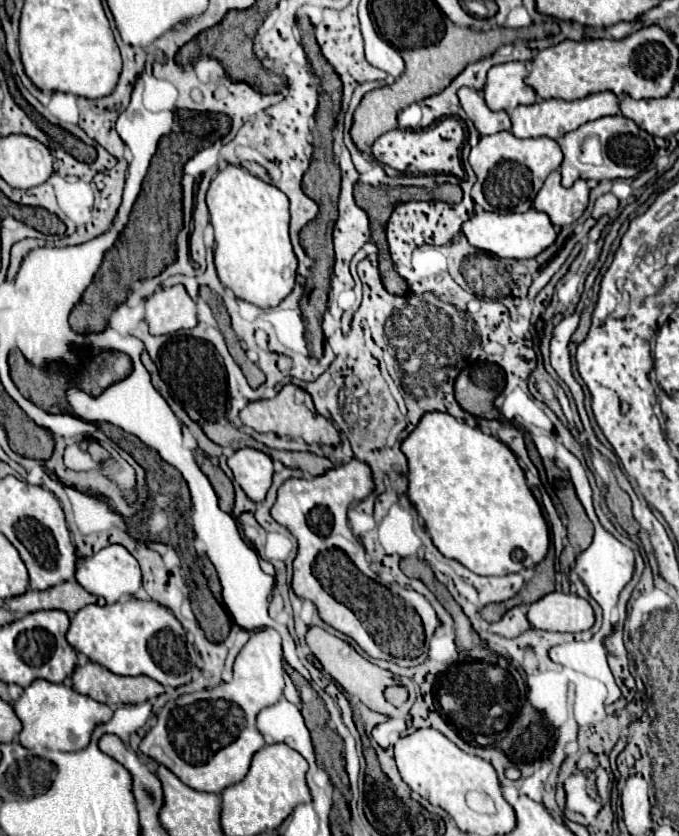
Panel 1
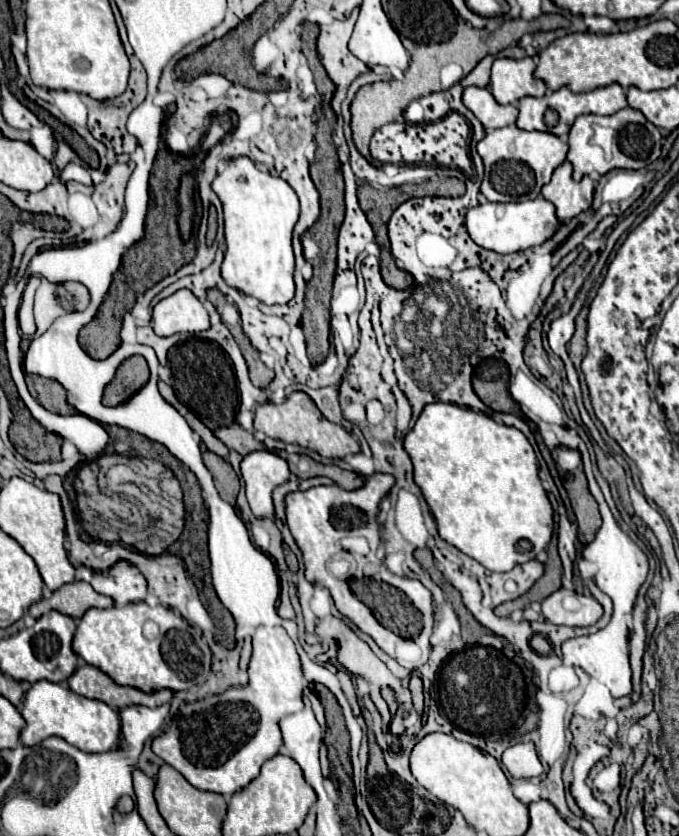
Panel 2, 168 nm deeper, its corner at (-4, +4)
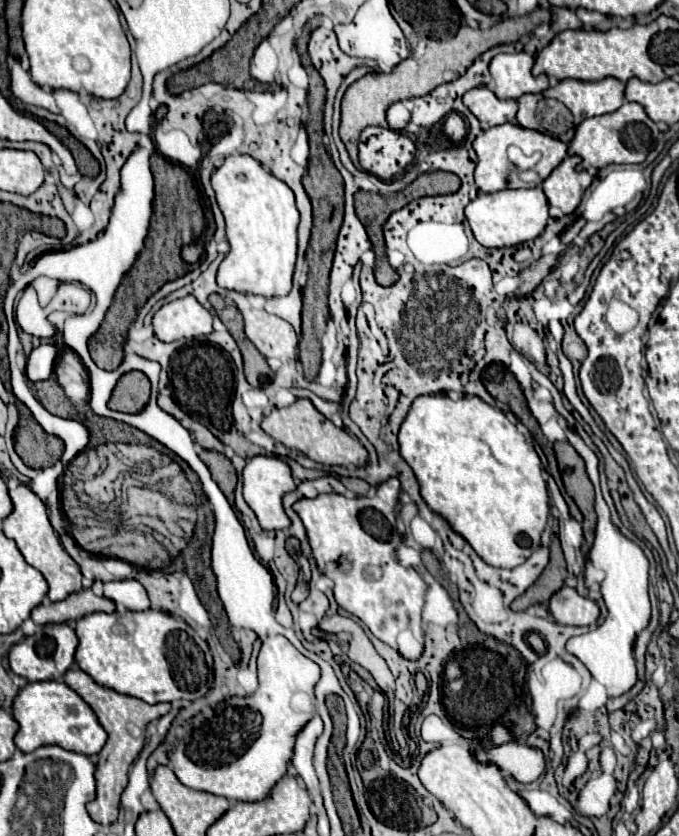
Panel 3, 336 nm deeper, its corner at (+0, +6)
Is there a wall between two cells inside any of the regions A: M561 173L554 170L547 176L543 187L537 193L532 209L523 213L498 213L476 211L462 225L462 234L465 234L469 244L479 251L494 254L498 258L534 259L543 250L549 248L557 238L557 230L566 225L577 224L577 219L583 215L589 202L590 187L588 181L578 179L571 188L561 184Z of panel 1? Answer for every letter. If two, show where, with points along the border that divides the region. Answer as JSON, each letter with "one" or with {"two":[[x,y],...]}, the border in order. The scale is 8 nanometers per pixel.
{"A":{"two":[[532,209],[542,211],[556,230]]}}

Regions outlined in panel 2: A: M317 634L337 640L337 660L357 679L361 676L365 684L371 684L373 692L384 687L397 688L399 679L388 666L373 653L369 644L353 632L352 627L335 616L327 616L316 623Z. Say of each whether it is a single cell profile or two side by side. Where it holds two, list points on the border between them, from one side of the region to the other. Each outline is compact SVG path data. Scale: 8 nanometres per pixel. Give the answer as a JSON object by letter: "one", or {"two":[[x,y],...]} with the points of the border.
{"A":"one"}

